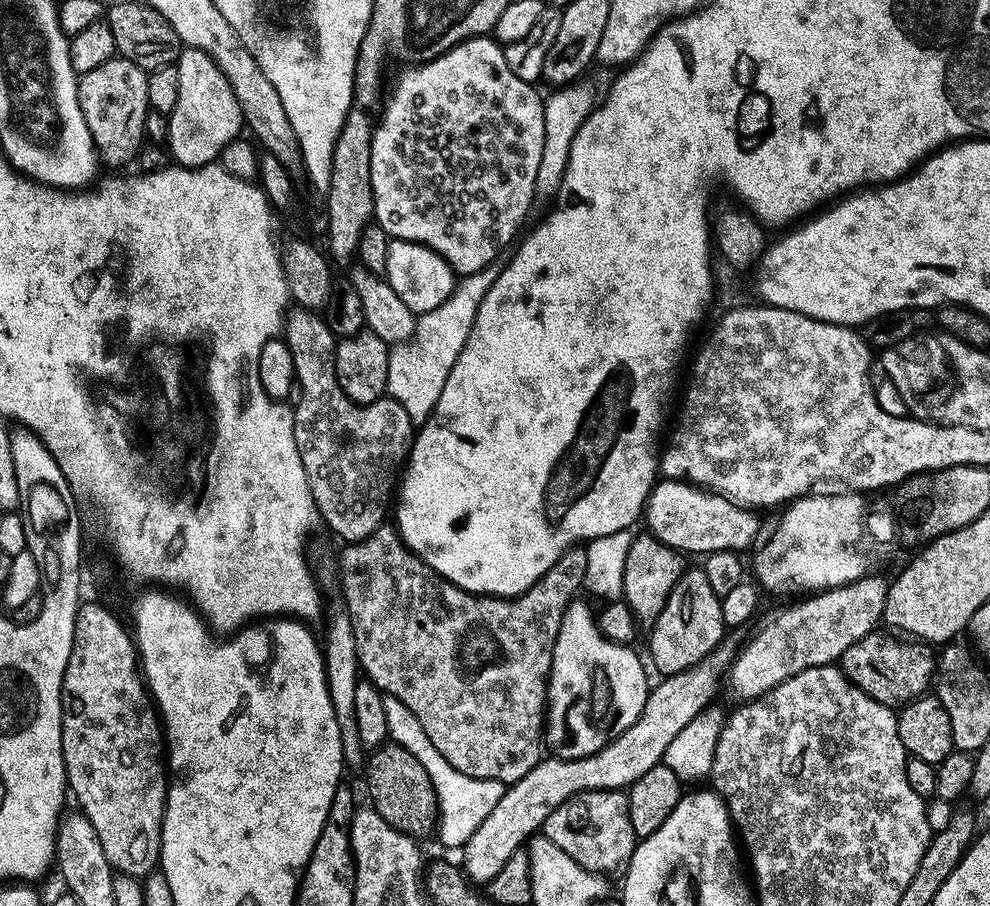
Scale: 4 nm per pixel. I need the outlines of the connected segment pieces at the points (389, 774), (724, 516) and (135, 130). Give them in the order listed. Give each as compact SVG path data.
M385 742L367 757L362 769L364 780L368 783L370 804L390 824L400 832L413 838L433 835L438 820L436 791L432 788L422 762L410 754L401 744Z
M664 478L652 485L652 493L648 496L648 503L644 505L642 520L643 523L648 523L647 531L652 537L678 552L709 554L718 551L732 551L740 554L744 552L743 548L750 547L749 549L751 549L753 547L752 539L760 532L760 520L756 516L759 515L753 509L741 508L740 505L727 500L725 496L719 496L717 492L698 488L694 484L688 484L685 480Z
M117 54L110 62L83 73L78 80L78 98L82 118L92 135L92 147L101 161L128 164L146 141L146 118L150 111L146 98L148 72Z

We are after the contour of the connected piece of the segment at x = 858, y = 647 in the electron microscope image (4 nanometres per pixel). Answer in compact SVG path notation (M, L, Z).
M875 630L854 642L854 646L850 646L839 658L838 667L851 684L858 686L858 690L894 710L925 695L931 689L936 656L933 649L921 641L896 636L887 639L880 633Z

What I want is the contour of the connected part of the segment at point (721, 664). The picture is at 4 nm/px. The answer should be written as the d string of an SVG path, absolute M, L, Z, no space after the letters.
M731 638L721 640L720 645L709 656L702 658L694 666L673 676L663 677L659 681L661 684L653 683L646 698L646 706L642 706L642 714L638 714L634 723L618 738L611 740L602 750L578 760L541 758L534 766L534 770L530 770L530 774L525 774L523 778L518 778L518 782L507 785L498 806L494 806L494 810L490 810L490 814L486 814L482 826L478 826L478 830L474 830L474 834L470 834L470 838L463 846L464 875L477 886L489 884L494 878L494 874L498 874L498 870L502 870L502 866L506 866L508 859L516 852L521 851L526 842L543 829L546 818L550 818L550 814L554 814L554 810L558 810L558 806L562 806L562 802L566 802L571 796L577 796L580 792L597 792L598 790L615 792L631 788L634 782L638 782L638 778L642 778L642 774L646 774L646 770L650 770L655 764L663 761L670 742L673 742L674 738L678 738L678 734L681 734L682 730L690 725L690 722L694 722L694 718L697 718L700 712L715 701L712 699L715 698L716 691L720 688L720 679L722 681L725 679L737 653L738 644L735 644Z

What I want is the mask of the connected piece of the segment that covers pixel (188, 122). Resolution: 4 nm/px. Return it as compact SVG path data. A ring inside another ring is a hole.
M185 47L180 53L178 63L175 65L178 74L178 102L174 110L167 113L168 135L166 145L172 151L172 156L181 168L202 168L205 164L213 163L219 157L230 141L241 135L244 115L240 113L238 98L222 70L202 50Z

